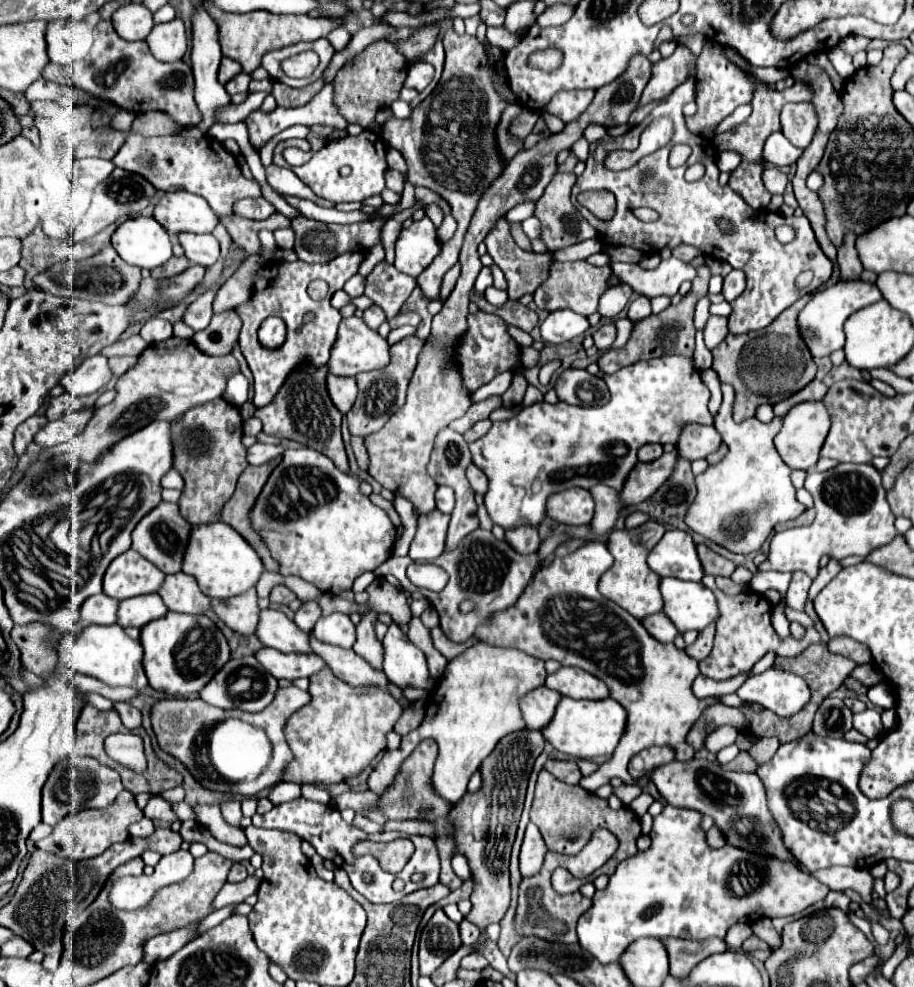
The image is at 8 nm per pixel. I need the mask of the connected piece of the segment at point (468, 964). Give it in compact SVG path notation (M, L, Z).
M471 953L471 955L461 959L461 967L463 969L483 969L483 967L487 967L487 961L479 953Z

